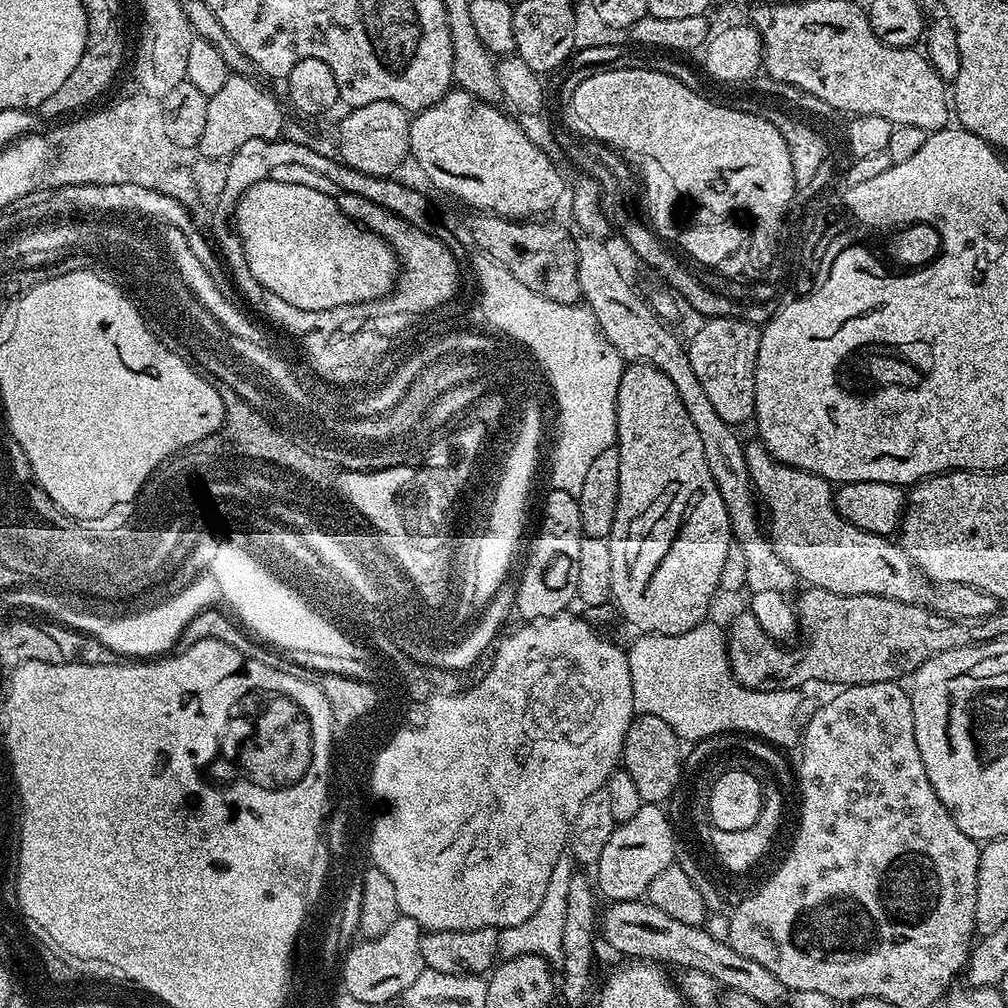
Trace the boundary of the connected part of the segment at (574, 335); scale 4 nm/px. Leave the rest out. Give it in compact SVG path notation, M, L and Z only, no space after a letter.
M480 258L477 262L476 276L480 279L478 290L496 290L496 310L502 310L502 320L506 320L507 331L512 336L519 337L519 340L532 344L532 348L536 348L536 356L540 356L548 372L552 372L560 407L560 437L551 487L566 490L566 494L576 497L582 490L582 481L586 479L590 462L594 462L594 458L598 458L602 450L615 445L616 399L626 361L618 354L618 350L614 350L614 346L607 344L601 336L600 329L596 327L596 319L588 307L579 303L559 304L548 300L533 288L527 288L525 284L518 282L518 278L509 274L502 265L487 258Z

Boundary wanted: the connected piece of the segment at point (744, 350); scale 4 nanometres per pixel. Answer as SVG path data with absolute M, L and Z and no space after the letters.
M709 316L704 324L692 336L692 341L687 341L690 367L694 369L694 375L698 382L702 382L702 390L710 398L714 410L722 418L722 422L733 426L741 426L753 419L756 415L756 403L754 402L754 374L758 362L758 346L760 345L761 329L755 324L739 320L738 318L722 318L721 316Z

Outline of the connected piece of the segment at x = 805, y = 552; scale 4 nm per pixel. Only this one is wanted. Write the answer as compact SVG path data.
M753 442L752 445L748 444L745 447L744 458L759 503L762 505L763 511L764 508L768 511L766 535L772 541L778 558L782 558L782 562L786 562L786 566L790 566L792 573L805 585L830 590L834 594L843 596L874 594L882 598L894 598L898 602L917 604L930 609L931 612L937 612L939 616L955 620L986 618L1000 609L1001 601L974 586L932 583L920 573L920 567L910 559L904 548L901 548L895 539L879 536L866 530L858 530L858 526L846 522L846 518L842 518L842 514L836 512L833 485L818 474L807 472L801 468L791 468L788 464L779 464L772 459L771 454L759 442Z

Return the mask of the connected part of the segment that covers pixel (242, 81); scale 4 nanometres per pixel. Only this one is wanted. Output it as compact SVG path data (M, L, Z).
M229 75L226 86L218 90L218 94L209 96L206 110L206 130L198 145L201 157L223 161L242 146L242 142L250 142L250 138L263 140L281 139L284 128L284 112L280 104L264 88L256 85L255 79Z

